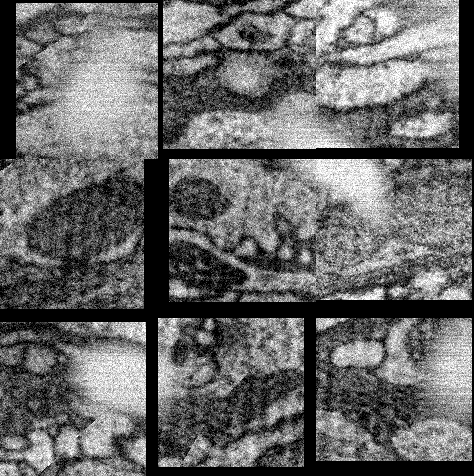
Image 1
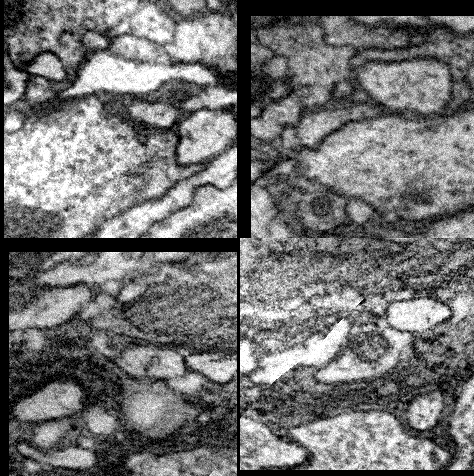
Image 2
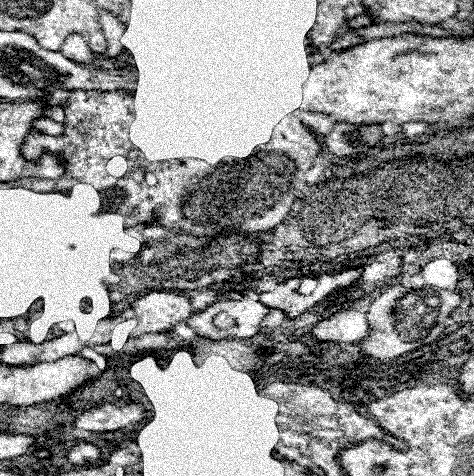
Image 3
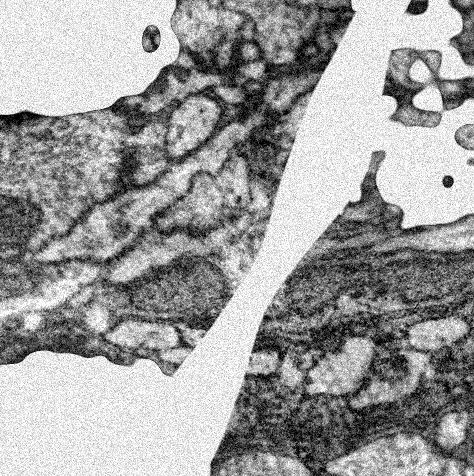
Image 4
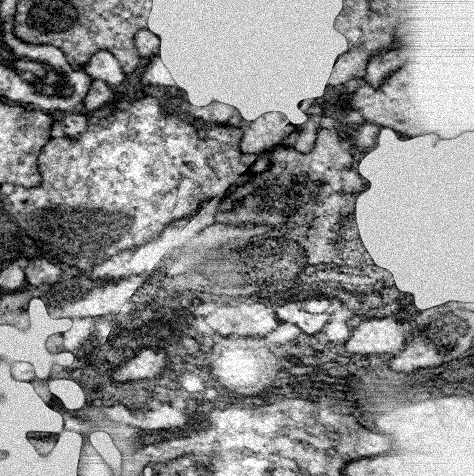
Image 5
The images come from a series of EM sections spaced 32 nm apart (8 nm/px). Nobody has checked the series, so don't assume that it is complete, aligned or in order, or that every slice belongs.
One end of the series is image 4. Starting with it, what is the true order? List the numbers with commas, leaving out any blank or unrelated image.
4, 2, 5, 3, 1

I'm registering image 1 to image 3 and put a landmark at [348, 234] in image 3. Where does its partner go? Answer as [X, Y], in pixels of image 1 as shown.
[368, 257]

